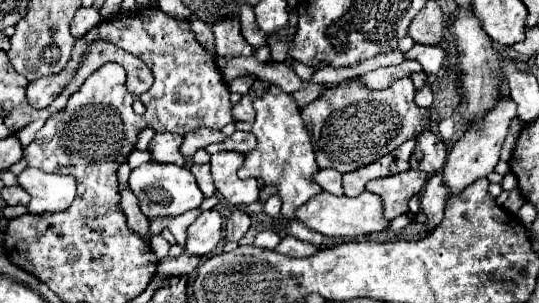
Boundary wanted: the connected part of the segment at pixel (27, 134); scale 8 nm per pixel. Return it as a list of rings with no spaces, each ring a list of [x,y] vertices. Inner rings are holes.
[[[37,119],[31,122],[29,125],[24,127],[21,131],[19,131],[16,135],[23,147],[23,150],[27,145],[33,141],[35,135],[39,129],[44,125],[45,121],[42,119]]]

